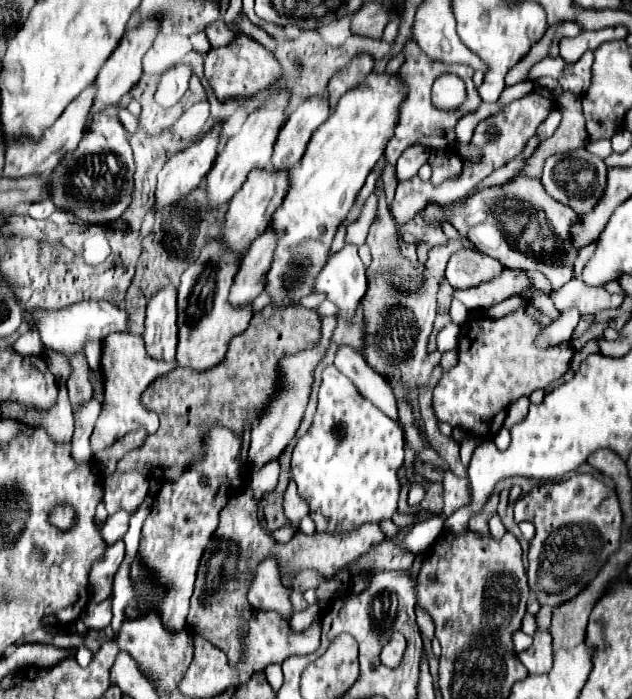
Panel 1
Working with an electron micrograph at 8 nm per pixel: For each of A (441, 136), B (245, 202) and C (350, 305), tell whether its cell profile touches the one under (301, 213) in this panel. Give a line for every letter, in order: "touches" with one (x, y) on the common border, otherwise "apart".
A: touches (399, 111)
B: touches (284, 197)
C: touches (317, 274)

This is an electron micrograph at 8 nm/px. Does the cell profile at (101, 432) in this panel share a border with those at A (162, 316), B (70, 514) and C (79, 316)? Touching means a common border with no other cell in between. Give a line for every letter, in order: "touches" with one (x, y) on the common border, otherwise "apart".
A: touches (152, 356)
B: apart
C: touches (115, 332)

